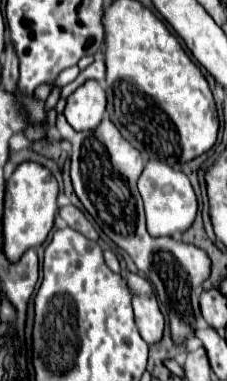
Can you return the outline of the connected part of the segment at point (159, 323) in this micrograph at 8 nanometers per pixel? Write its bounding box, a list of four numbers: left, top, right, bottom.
[127,273,165,343]

